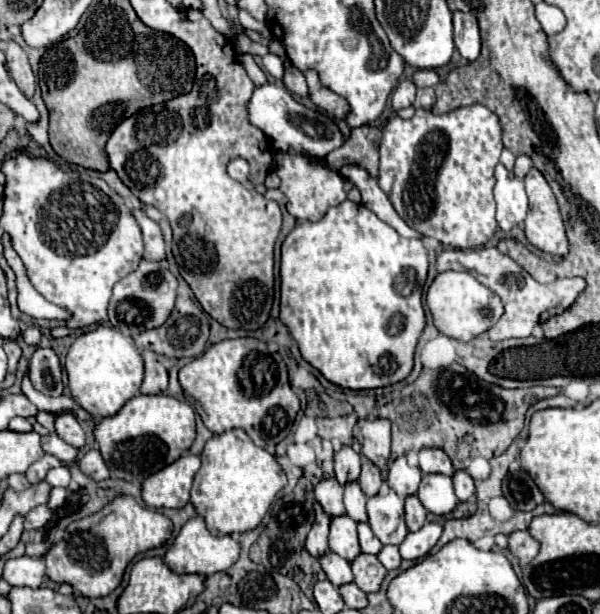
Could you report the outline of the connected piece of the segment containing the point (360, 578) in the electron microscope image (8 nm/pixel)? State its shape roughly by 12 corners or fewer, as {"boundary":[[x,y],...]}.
{"boundary":[[360,554],[352,562],[354,582],[366,592],[378,592],[386,568],[376,556]]}

